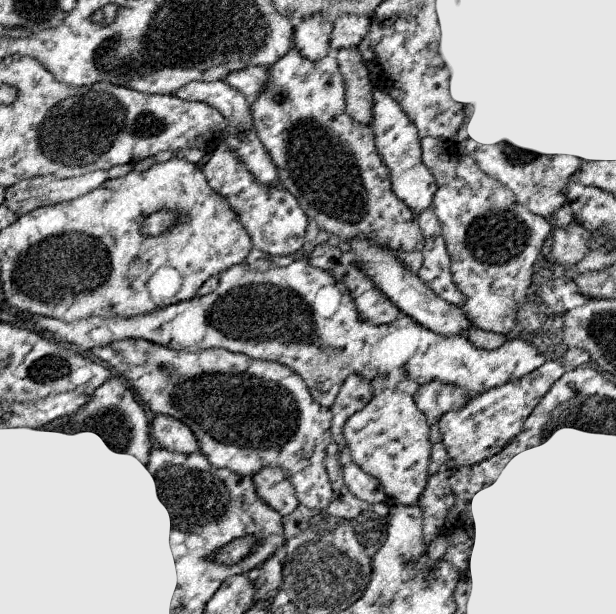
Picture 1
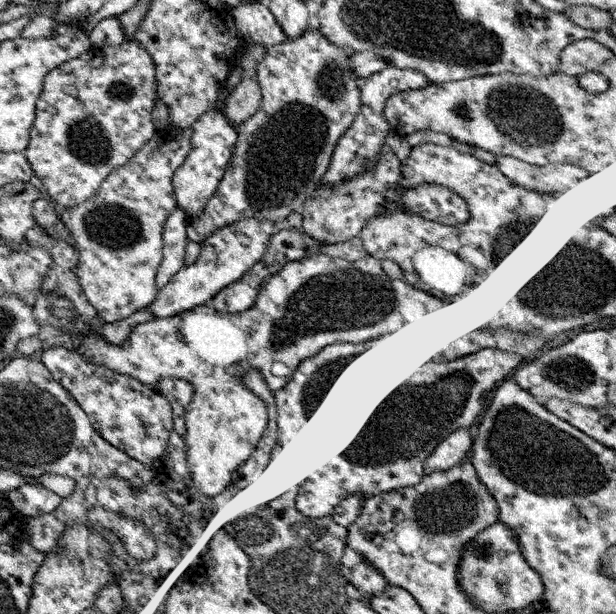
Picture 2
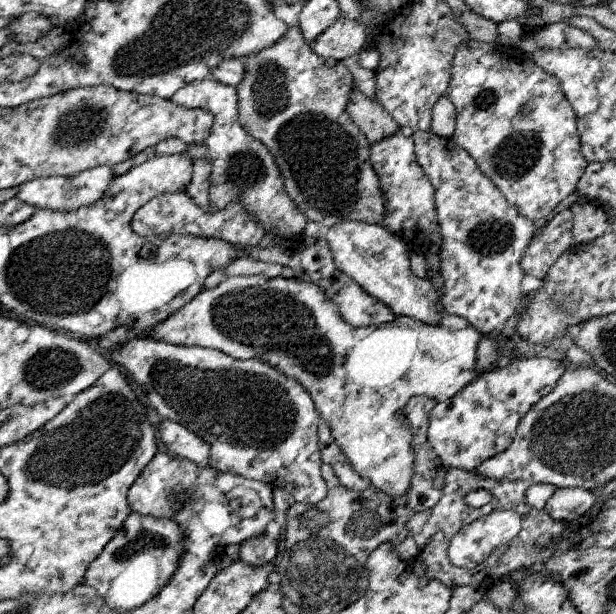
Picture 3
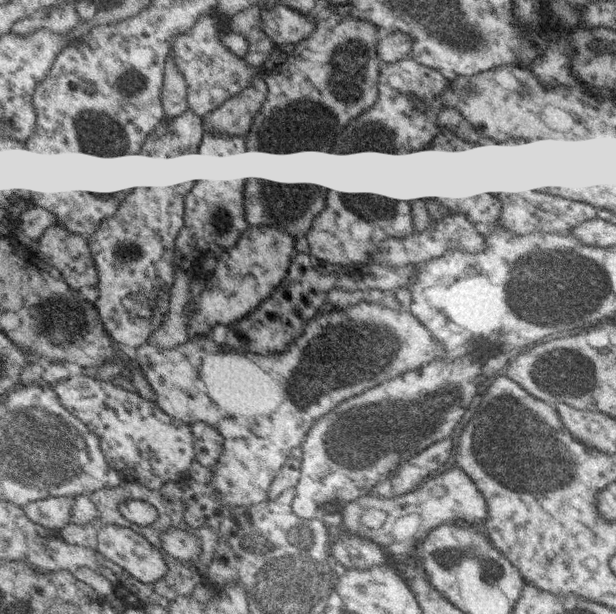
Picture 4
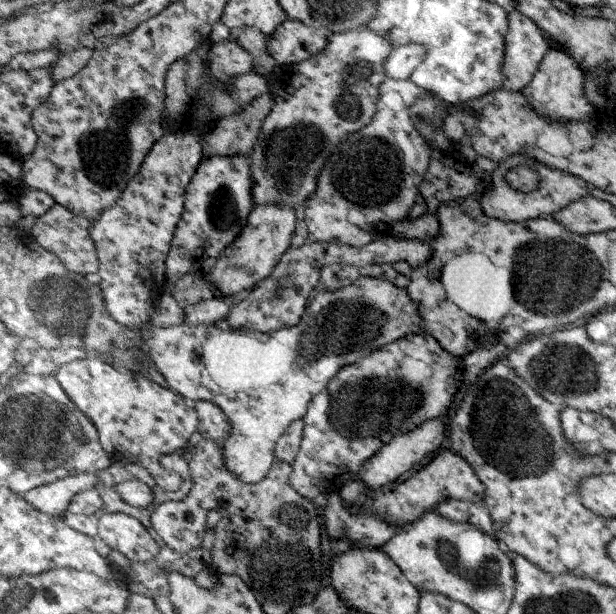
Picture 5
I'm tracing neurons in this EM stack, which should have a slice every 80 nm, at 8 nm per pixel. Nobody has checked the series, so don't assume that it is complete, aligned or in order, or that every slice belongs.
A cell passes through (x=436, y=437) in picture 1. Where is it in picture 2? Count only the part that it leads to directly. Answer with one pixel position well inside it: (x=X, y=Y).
(x=179, y=392)

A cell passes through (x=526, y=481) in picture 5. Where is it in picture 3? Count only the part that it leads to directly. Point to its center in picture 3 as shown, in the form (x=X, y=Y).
(x=68, y=483)

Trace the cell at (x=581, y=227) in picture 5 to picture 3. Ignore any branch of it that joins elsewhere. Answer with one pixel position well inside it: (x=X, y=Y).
(x=10, y=213)

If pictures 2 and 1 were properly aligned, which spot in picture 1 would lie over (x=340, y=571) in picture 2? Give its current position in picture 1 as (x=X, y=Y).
(x=286, y=559)

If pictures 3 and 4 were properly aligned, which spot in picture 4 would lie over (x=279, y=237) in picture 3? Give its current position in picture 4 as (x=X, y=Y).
(x=337, y=259)

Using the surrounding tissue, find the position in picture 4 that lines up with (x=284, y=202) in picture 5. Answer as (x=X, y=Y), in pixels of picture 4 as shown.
(x=285, y=216)

